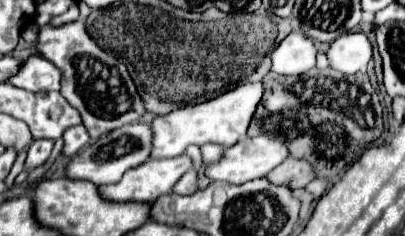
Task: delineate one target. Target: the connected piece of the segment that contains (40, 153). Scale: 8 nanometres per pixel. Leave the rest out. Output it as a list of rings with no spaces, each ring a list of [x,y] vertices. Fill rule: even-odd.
[[[35,139],[31,143],[31,149],[29,149],[29,155],[27,155],[25,167],[31,171],[31,169],[43,165],[49,159],[51,151],[53,151],[53,141],[49,141],[49,139]]]

